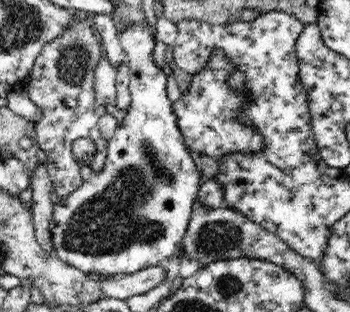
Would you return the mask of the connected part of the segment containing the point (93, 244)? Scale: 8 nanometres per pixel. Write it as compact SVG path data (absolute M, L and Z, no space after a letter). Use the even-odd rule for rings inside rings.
M146 21L130 25L128 29L121 31L119 39L128 55L131 106L115 134L107 141L107 159L101 171L93 171L89 167L96 156L94 141L90 138L73 141L72 154L74 160L80 164L83 183L77 191L53 206L53 217L49 224L54 254L58 259L84 273L106 276L136 273L158 265L164 259L170 259L179 249L189 229L204 179L197 161L191 157L192 151L186 147L182 131L178 128L173 100L169 98L166 90L167 75L154 63L152 27Z

